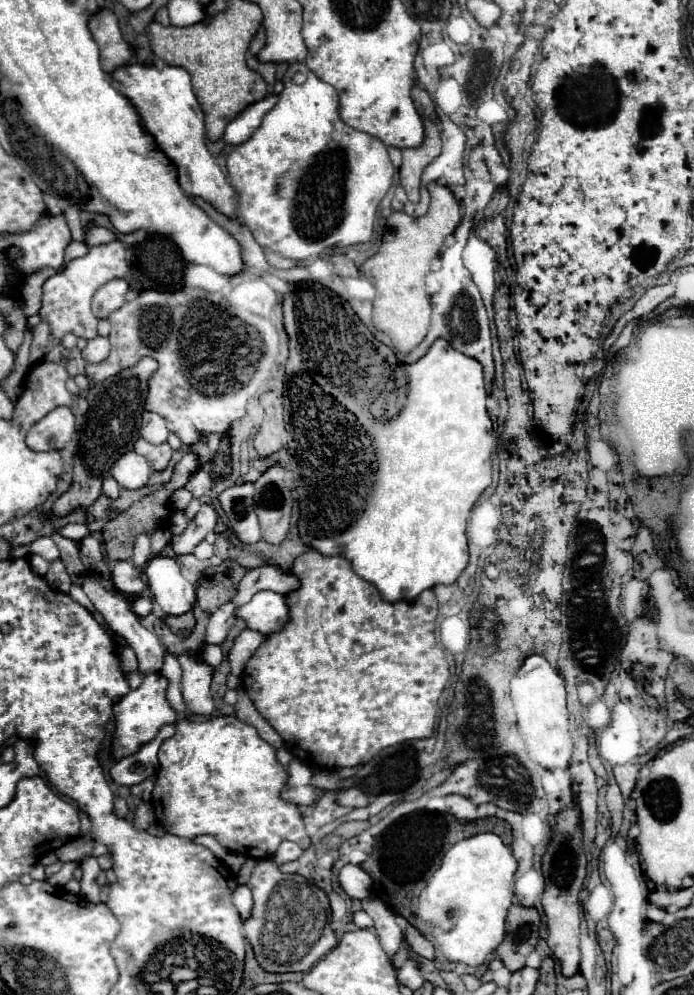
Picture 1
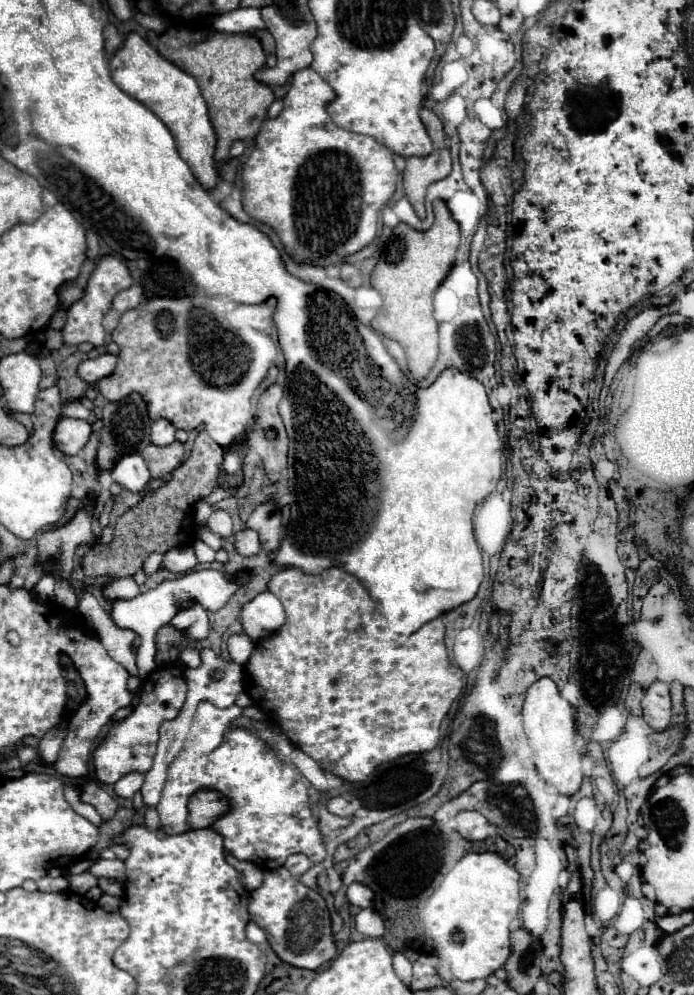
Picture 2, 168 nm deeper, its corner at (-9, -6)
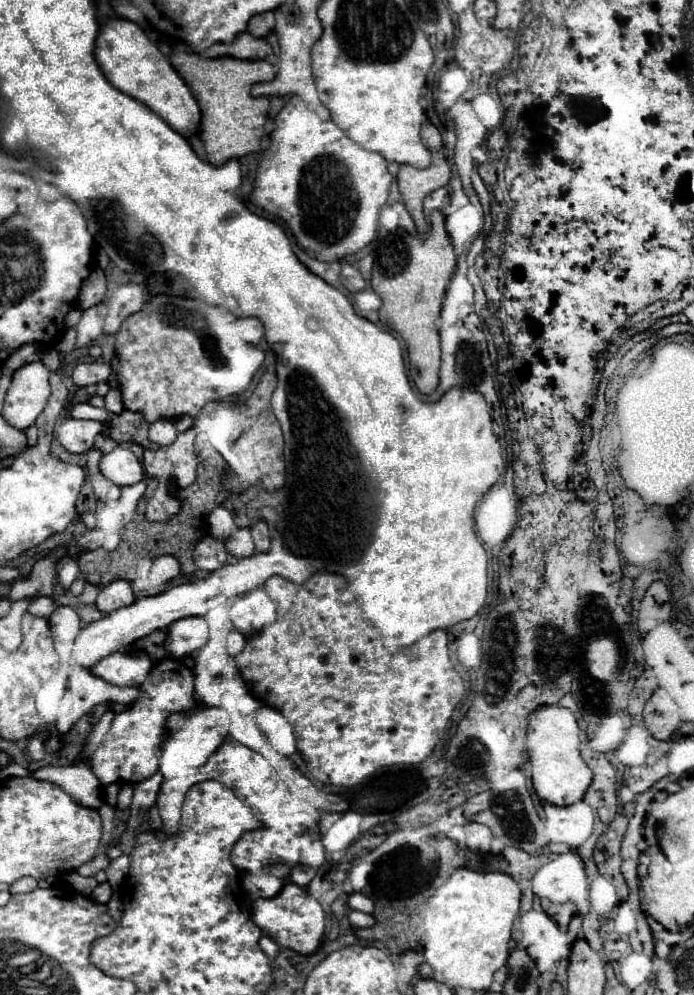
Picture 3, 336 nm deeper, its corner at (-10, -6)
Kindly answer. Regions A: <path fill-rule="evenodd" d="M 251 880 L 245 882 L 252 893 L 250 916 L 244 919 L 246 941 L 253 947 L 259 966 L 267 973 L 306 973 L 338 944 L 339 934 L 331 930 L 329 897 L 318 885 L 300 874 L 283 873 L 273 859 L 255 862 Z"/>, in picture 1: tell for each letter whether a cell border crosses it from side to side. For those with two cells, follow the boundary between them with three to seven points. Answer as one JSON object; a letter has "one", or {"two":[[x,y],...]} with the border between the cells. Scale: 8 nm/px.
{"A":"one"}

